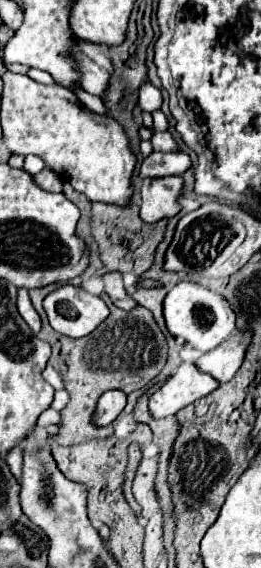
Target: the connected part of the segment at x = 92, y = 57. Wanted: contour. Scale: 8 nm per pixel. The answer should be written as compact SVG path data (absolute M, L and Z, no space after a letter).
M77 39L73 47L73 57L79 65L79 71L83 73L83 89L103 99L113 73L111 59L97 45L85 43L81 39Z

